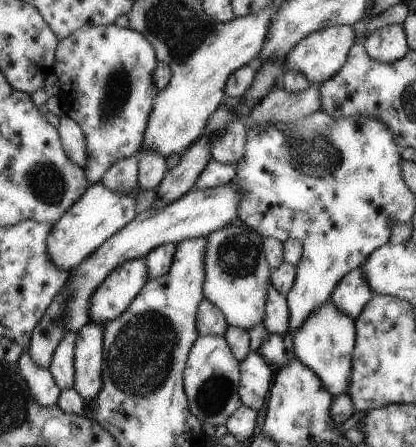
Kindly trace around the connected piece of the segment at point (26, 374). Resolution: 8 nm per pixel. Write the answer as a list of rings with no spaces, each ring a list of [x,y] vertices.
[[[28,352],[21,353],[16,365],[18,373],[24,378],[28,392],[33,400],[43,407],[53,406],[57,402],[60,388],[57,388],[51,373],[43,366],[37,366]]]

